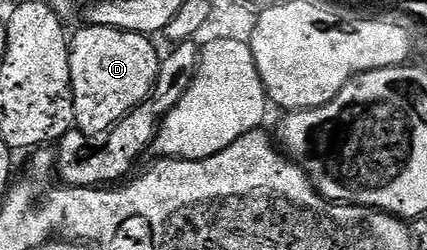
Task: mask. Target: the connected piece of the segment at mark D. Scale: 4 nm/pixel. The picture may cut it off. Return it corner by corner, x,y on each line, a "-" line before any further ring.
87,24
69,38
74,123
87,135
105,135
154,92
160,52
151,38
132,31

